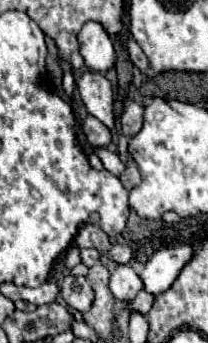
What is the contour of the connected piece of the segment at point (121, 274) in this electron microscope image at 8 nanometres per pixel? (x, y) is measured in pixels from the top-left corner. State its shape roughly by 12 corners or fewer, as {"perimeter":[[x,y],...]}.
{"perimeter":[[116,265],[110,273],[110,291],[130,301],[142,289],[130,265]]}

